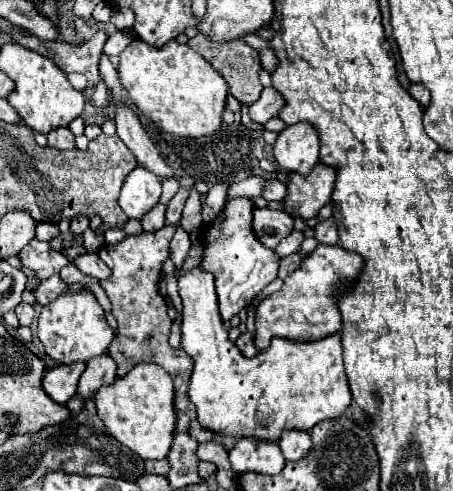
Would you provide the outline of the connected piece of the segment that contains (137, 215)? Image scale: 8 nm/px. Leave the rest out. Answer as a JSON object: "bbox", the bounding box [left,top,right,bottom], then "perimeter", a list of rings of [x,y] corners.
{"bbox":[119,167,161,219],"perimeter":[[[135,167],[121,189],[119,207],[125,211],[129,219],[141,219],[149,209],[159,203],[161,197],[161,181],[151,171],[143,167]]]}

